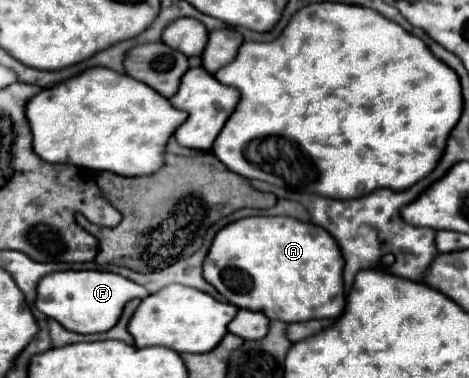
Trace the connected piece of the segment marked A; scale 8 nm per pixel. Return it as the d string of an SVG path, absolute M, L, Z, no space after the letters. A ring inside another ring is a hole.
M244 217L222 227L204 259L204 279L216 287L216 291L232 305L250 311L262 311L268 319L280 319L284 323L338 317L344 311L344 283L342 283L344 259L342 253L326 229L314 223L302 223L292 217Z

